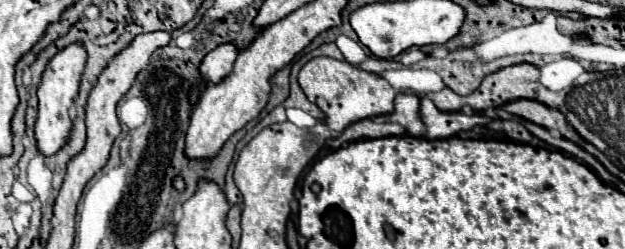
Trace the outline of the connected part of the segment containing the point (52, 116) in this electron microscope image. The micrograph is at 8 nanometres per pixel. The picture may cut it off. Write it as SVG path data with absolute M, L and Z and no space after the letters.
M69 45L63 51L59 51L47 65L41 85L37 89L37 97L39 97L39 115L37 115L37 125L35 125L35 139L37 139L37 147L39 153L49 157L55 155L61 147L67 145L71 129L73 129L73 119L69 117L69 107L73 105L77 93L79 93L79 81L85 69L85 59L87 53L83 49L83 45Z

